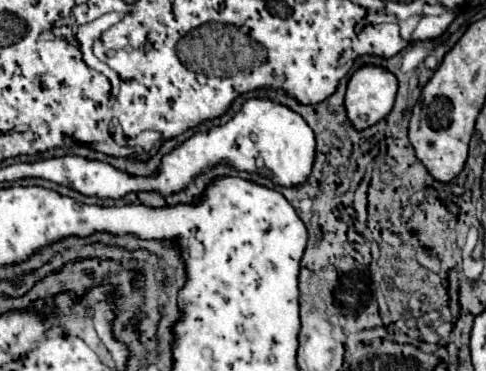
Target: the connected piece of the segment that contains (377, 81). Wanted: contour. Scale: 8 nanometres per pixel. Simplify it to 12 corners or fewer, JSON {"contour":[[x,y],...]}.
{"contour":[[377,66],[359,68],[345,94],[355,130],[383,120],[397,78]]}

